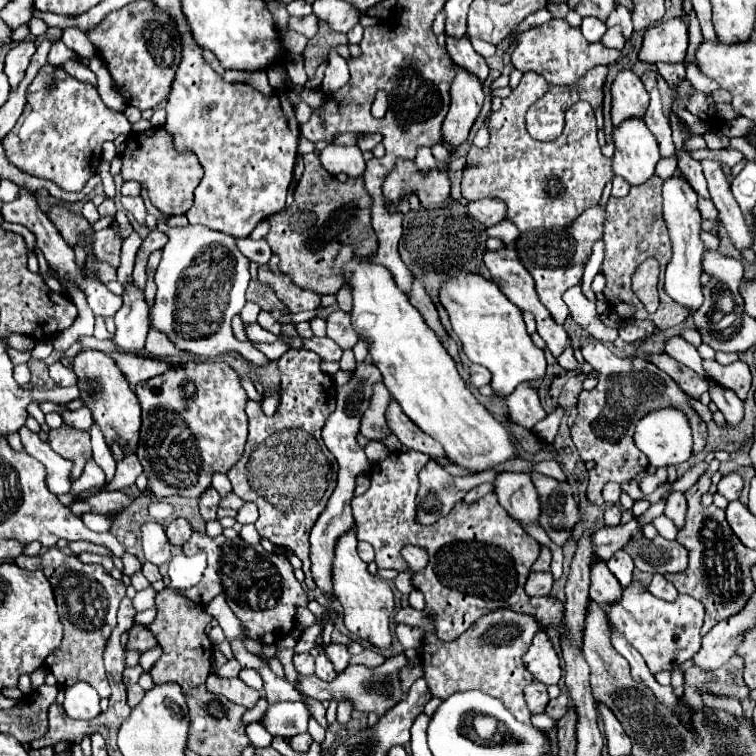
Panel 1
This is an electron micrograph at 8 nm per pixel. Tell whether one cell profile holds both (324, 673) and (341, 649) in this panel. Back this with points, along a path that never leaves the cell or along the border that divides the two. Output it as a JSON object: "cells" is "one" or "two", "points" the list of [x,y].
{"cells":"two","points":[[324,651],[327,655],[327,658],[329,658],[329,660],[331,661],[331,664],[333,664],[335,672],[337,674]]}

